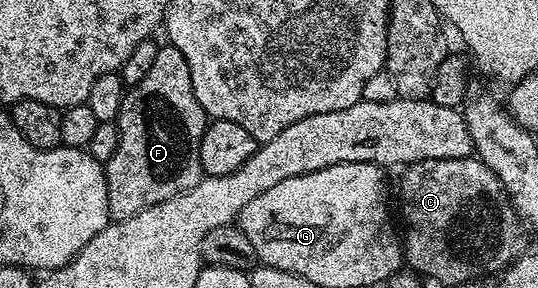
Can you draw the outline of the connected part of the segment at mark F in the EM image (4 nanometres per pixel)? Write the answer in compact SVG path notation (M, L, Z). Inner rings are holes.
M168 44L158 45L151 72L147 72L147 76L143 76L139 84L128 87L116 123L119 144L115 148L115 156L111 156L111 160L104 163L107 204L112 221L127 220L163 200L171 200L171 196L179 196L195 188L195 184L201 182L203 175L199 144L203 140L207 115L199 100L195 100L195 88L191 88L191 68L187 68L187 60L183 60L183 52L179 52L179 48Z

